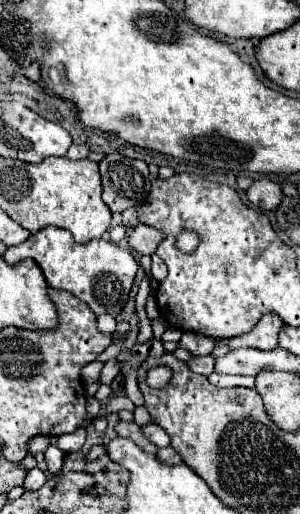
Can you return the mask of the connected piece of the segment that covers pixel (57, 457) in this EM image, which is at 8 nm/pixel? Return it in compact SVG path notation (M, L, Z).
M48 446L48 450L44 452L46 456L46 464L48 464L48 470L52 474L58 474L58 470L62 468L62 462L64 462L64 452L56 446Z

